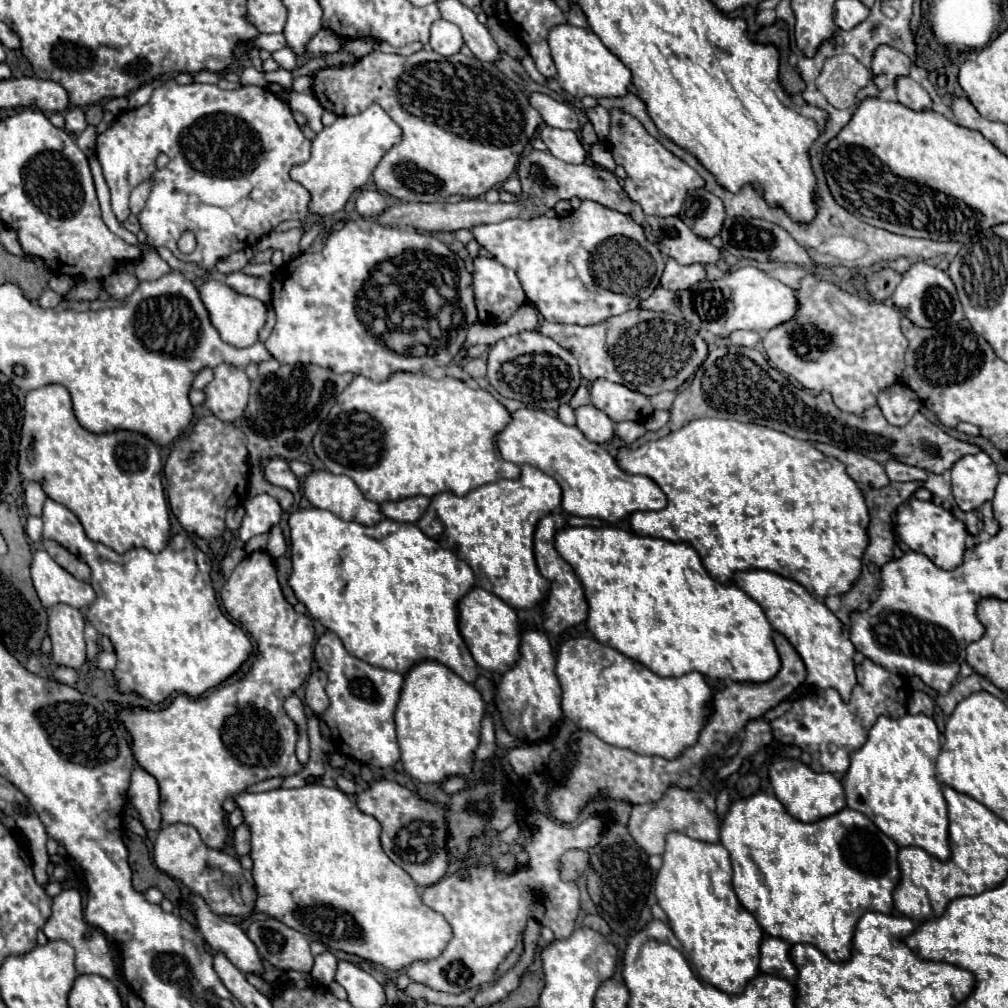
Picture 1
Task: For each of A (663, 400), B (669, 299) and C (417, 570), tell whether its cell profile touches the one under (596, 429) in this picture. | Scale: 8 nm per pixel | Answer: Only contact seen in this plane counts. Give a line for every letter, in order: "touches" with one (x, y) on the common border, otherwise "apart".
A: apart
B: apart
C: apart

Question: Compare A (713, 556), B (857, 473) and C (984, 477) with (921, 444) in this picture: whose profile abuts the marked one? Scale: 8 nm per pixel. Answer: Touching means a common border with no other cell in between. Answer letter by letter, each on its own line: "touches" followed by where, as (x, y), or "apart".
A: touches (745, 422)
B: touches (850, 449)
C: touches (962, 457)

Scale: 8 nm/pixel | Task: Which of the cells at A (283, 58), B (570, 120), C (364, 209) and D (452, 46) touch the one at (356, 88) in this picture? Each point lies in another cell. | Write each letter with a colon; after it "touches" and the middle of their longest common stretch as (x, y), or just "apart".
A: apart
B: touches (533, 107)
C: touches (380, 191)
D: touches (440, 53)

